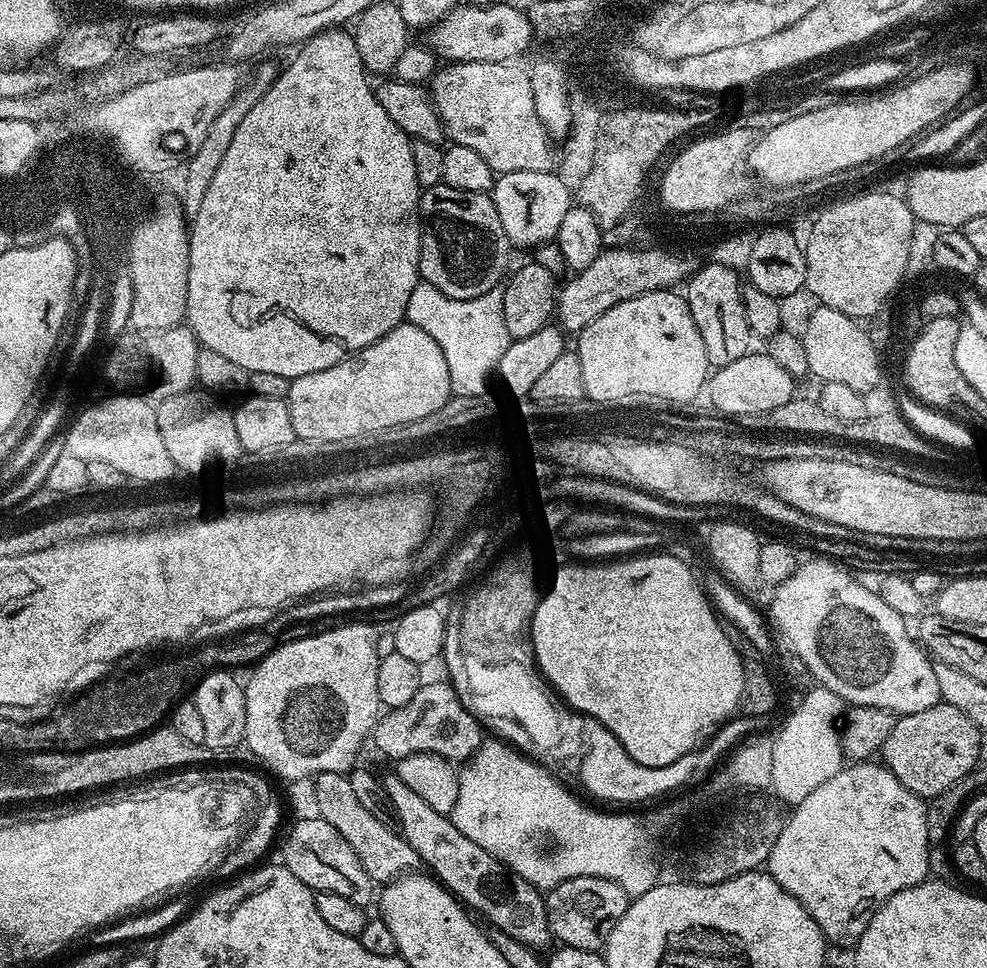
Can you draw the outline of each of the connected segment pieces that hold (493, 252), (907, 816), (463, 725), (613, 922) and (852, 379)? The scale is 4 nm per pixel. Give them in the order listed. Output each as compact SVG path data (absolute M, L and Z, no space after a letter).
M441 182L421 191L418 215L423 283L438 286L450 298L469 300L486 294L505 279L510 245L489 193L454 190Z
M849 763L841 768L838 774L834 774L834 778L830 778L830 782L822 782L822 786L818 786L818 790L813 790L807 798L802 798L802 802L795 805L791 812L782 826L782 834L778 834L778 842L774 842L774 850L768 856L766 870L775 878L778 886L782 886L790 894L794 894L794 898L798 898L802 902L802 906L806 906L806 910L814 918L814 922L818 922L825 941L829 945L837 944L840 948L851 949L866 930L870 918L874 918L877 908L883 906L891 896L898 894L898 890L906 890L910 886L921 884L923 880L929 879L928 851L930 851L930 845L926 826L928 810L925 801L908 790L906 786L902 786L902 782L898 782L898 778L894 778L894 774L885 768L883 763Z
M446 680L442 682L423 683L418 690L418 694L414 696L402 708L388 710L381 715L376 721L376 730L372 733L371 743L376 743L376 748L384 756L389 756L392 762L406 758L410 754L438 754L442 758L453 762L467 761L468 757L480 749L482 743L482 725L475 716L466 710L466 706L462 706L461 700L457 696L457 692L451 686L451 683Z
M583 876L562 881L558 886L547 889L544 896L546 918L550 922L553 937L563 947L577 948L587 952L600 952L610 938L610 930L618 926L618 918L626 914L630 897L618 882L606 878Z
M816 306L804 324L802 339L809 373L813 377L816 375L817 381L825 384L842 382L850 386L850 390L868 394L880 380L880 356L876 353L878 344L872 340L867 327L859 328L856 324L859 323L853 317L838 310Z

